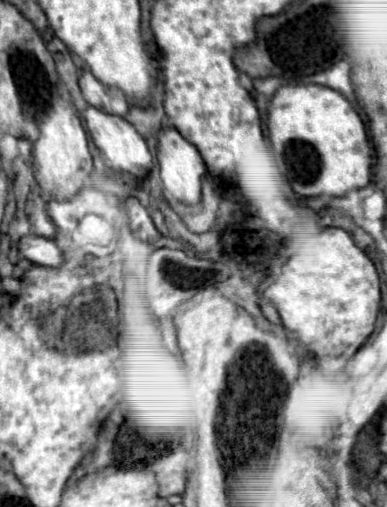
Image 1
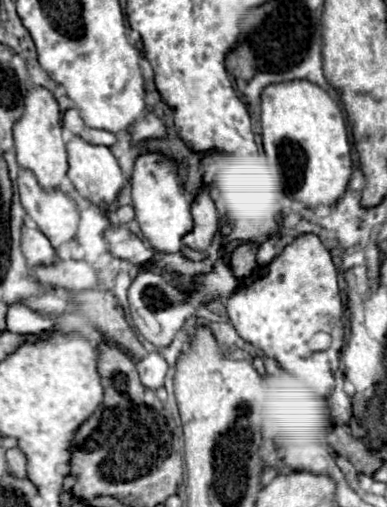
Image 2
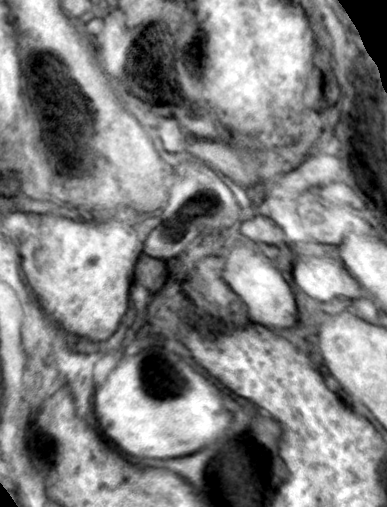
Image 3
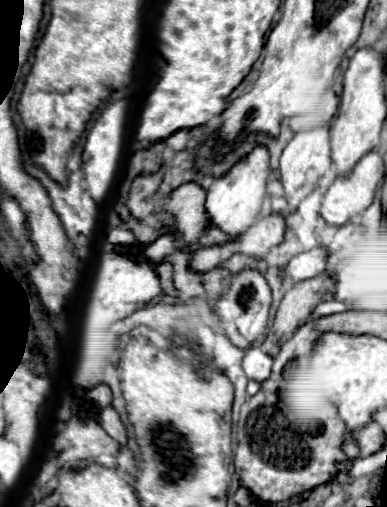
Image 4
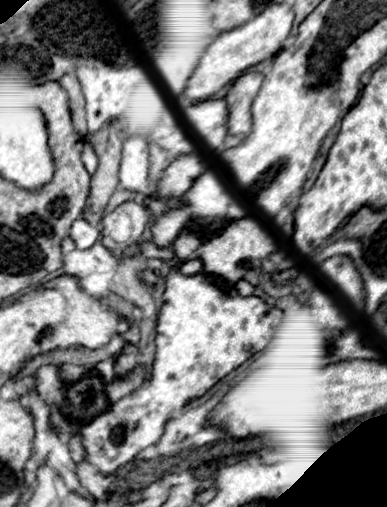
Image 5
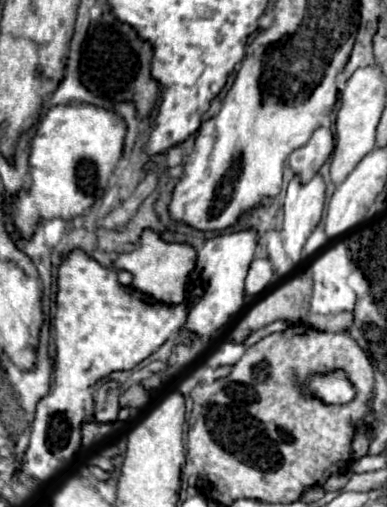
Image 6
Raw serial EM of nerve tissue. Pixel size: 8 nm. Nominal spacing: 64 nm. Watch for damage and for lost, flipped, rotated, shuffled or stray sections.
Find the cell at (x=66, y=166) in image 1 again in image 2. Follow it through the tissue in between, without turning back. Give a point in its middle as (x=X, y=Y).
(x=39, y=147)

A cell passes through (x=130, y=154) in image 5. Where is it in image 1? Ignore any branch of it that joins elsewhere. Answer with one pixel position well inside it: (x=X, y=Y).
(x=34, y=249)

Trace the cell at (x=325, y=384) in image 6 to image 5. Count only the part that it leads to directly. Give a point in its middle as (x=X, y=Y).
(x=18, y=145)

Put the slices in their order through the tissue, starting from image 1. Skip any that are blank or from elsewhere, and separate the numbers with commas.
1, 3, 2, 4, 5, 6

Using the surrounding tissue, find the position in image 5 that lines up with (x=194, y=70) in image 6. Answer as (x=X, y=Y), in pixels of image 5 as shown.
(x=364, y=168)

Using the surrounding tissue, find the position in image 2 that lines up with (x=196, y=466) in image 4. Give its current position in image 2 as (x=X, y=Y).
(x=210, y=474)

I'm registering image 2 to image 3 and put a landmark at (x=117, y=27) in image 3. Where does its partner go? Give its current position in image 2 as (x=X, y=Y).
(x=157, y=494)

